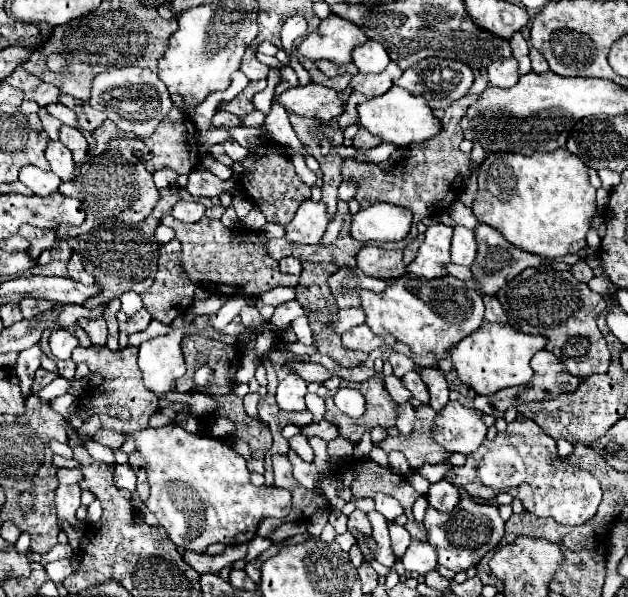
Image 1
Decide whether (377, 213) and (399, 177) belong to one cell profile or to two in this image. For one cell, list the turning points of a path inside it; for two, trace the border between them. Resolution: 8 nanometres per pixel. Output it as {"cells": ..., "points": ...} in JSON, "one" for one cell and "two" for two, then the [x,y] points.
{"cells":"two","points":[[362,207],[369,206],[374,202],[392,203],[393,205],[397,205],[397,207],[404,207],[406,210],[409,210],[410,214]]}

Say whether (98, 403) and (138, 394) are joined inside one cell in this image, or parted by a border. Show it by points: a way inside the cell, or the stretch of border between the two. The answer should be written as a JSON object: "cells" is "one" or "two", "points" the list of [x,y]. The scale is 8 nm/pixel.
{"cells":"one","points":[[137,393]]}

